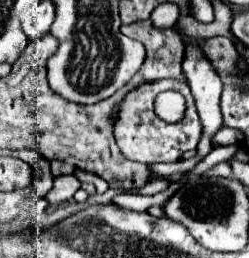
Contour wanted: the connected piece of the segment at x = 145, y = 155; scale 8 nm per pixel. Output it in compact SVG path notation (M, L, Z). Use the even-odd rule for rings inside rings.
M154 81L154 83L146 83L146 85L140 85L138 89L130 91L124 97L122 105L120 105L114 135L116 135L116 143L118 143L118 147L120 147L120 151L124 153L126 159L142 161L142 163L182 159L182 153L190 151L190 149L196 149L198 141L202 137L202 123L200 123L200 117L196 113L196 105L194 105L194 97L190 93L190 87L186 83L176 83L176 81ZM162 91L178 91L178 93L184 95L186 115L184 115L184 119L180 123L172 123L172 125L164 123L154 113L154 99ZM194 131L198 131L198 133L194 133Z

